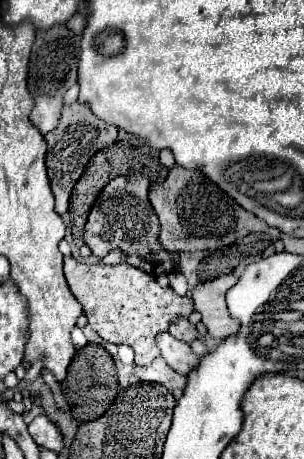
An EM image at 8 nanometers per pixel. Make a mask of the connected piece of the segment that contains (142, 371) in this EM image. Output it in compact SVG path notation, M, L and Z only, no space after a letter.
M163 358L153 360L149 366L135 366L135 376L143 382L157 382L167 386L167 390L183 388L185 386L185 376L173 372Z

